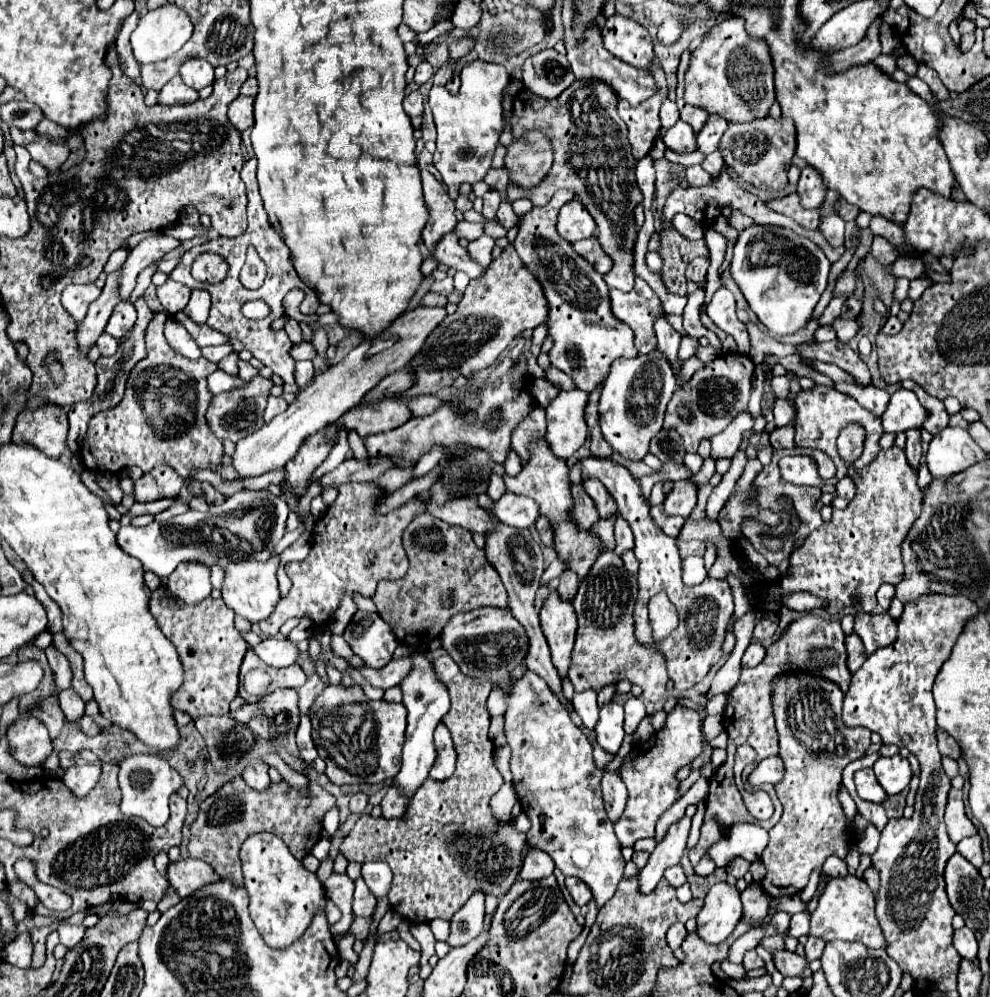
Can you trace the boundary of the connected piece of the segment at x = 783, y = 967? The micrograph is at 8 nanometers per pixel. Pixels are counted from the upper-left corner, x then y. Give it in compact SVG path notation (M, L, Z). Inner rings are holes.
M778 949L772 953L772 961L776 965L776 969L784 975L784 977L794 977L800 975L806 969L806 961L804 957L788 951L788 949Z

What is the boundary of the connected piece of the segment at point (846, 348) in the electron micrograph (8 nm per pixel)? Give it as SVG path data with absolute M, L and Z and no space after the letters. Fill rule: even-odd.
M834 339L834 341L828 341L828 343L798 345L798 347L800 347L800 353L806 355L806 357L816 357L820 361L838 365L840 369L844 369L846 373L850 373L858 385L862 385L862 387L872 385L870 371L866 367L866 363L858 357L858 353L854 353L850 349L850 345L840 343L838 339Z

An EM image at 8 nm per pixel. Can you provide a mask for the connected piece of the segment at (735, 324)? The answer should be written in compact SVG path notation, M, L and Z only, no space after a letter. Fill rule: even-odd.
M720 287L714 293L712 301L706 307L706 313L714 321L716 327L720 327L722 331L730 333L736 339L740 353L750 351L750 339L748 339L746 325L742 321L738 321L738 317L736 317L736 299L726 287Z

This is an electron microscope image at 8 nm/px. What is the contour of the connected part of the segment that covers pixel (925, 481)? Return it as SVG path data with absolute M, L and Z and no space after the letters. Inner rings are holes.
M926 463L921 464L918 467L917 483L919 488L922 491L923 496L925 495L926 489L928 488L931 480L932 480L932 477L930 475L930 472L928 471Z

